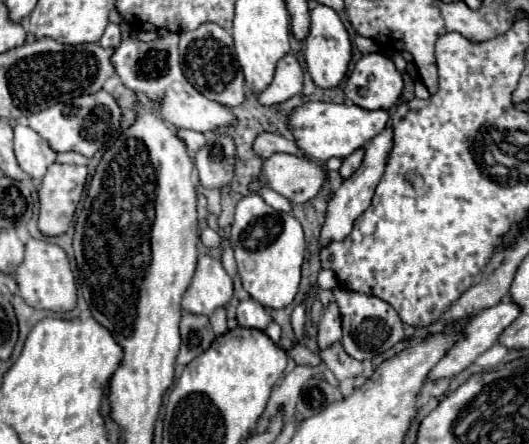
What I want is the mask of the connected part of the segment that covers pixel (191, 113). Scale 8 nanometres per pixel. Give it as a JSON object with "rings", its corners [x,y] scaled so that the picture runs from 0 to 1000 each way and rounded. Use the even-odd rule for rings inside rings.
{"rings":[[[248,74],[233,88],[229,106],[217,115],[210,142],[217,164],[229,173],[236,196],[251,200],[259,214],[274,214],[278,223],[304,227],[304,259],[316,277],[331,282],[335,291],[365,291],[376,300],[399,300],[410,291],[429,291],[448,282],[448,264],[437,255],[433,241],[384,218],[346,169],[338,151],[338,119],[335,119],[338,79],[319,74],[312,88],[293,88],[285,97],[270,97],[259,88],[259,74]]]}

